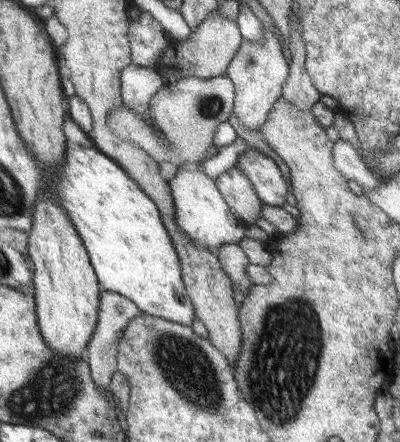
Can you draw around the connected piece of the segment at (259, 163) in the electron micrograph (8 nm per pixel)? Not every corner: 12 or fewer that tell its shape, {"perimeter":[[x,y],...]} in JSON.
{"perimeter":[[251,148],[235,166],[262,203],[282,208],[288,185],[274,159]]}

